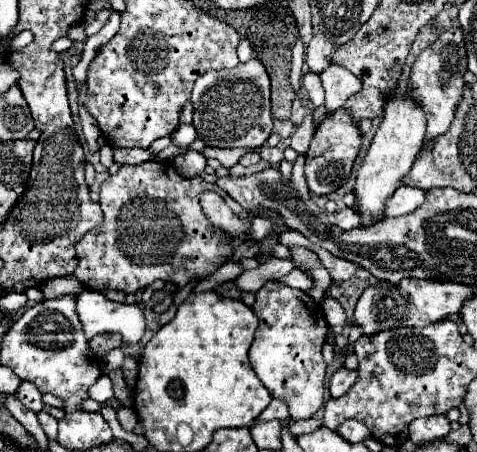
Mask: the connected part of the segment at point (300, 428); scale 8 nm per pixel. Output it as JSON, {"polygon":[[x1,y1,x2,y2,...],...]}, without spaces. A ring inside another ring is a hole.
{"polygon":[[290,418,290,420,288,420,288,430,290,430,290,434,294,434,294,436,310,434,310,432,314,432,314,430,320,428,320,426,322,426,322,422,316,420,316,418,310,418,310,420,294,420,294,418]]}

